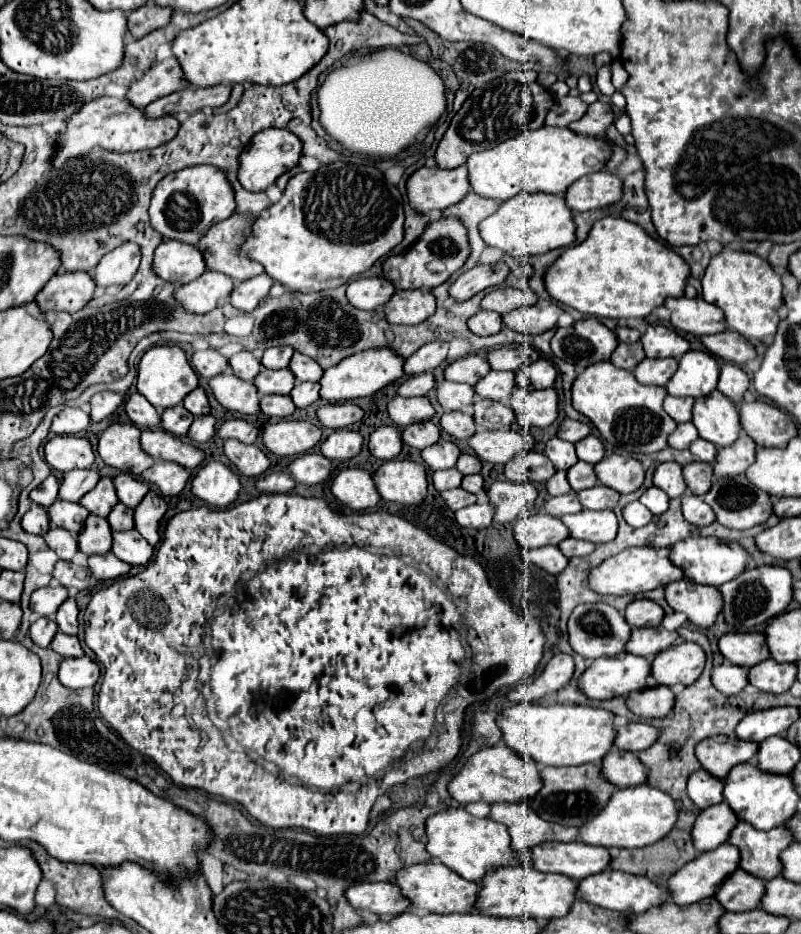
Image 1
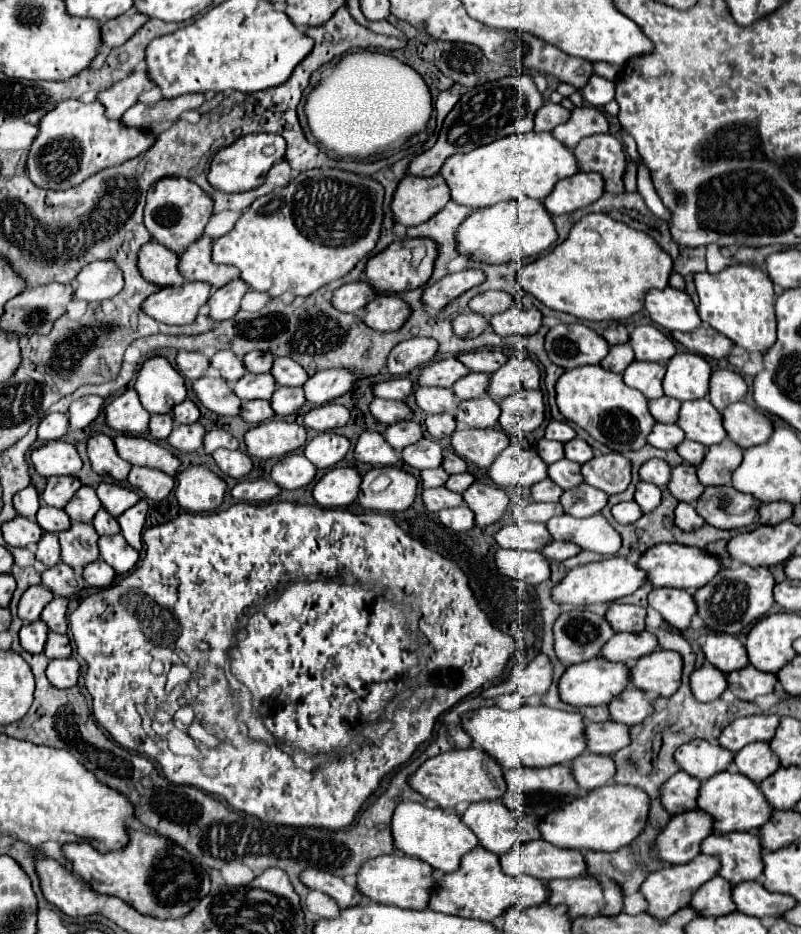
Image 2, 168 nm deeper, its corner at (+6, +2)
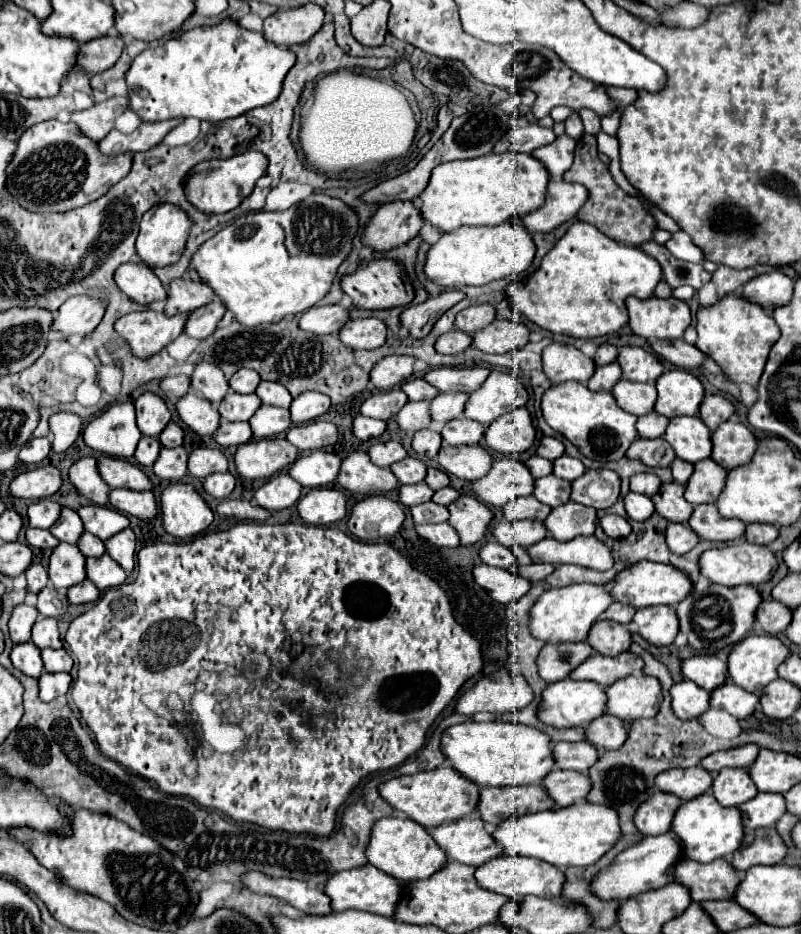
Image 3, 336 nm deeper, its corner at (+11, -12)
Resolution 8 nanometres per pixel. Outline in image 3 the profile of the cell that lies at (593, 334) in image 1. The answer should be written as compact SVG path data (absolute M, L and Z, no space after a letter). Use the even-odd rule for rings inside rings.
M549 344L543 350L543 370L551 384L561 384L567 380L587 382L595 368L597 366L593 360L571 344Z

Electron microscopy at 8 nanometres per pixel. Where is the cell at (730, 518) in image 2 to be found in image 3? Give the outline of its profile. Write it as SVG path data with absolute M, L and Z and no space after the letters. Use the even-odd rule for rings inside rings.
M715 504L695 506L689 526L699 538L709 542L731 542L745 534L745 524L741 524L741 520L725 520Z

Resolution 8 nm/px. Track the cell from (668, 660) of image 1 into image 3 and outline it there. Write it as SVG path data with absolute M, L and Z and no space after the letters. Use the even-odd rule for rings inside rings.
M627 676L607 688L607 712L629 722L659 712L661 684L653 676Z

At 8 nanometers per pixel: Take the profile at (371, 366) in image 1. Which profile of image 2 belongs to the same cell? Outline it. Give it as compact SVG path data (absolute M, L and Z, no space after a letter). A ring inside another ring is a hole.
M322 370L306 380L304 384L306 402L314 406L332 402L334 398L346 394L354 382L356 378L346 374L346 370Z

